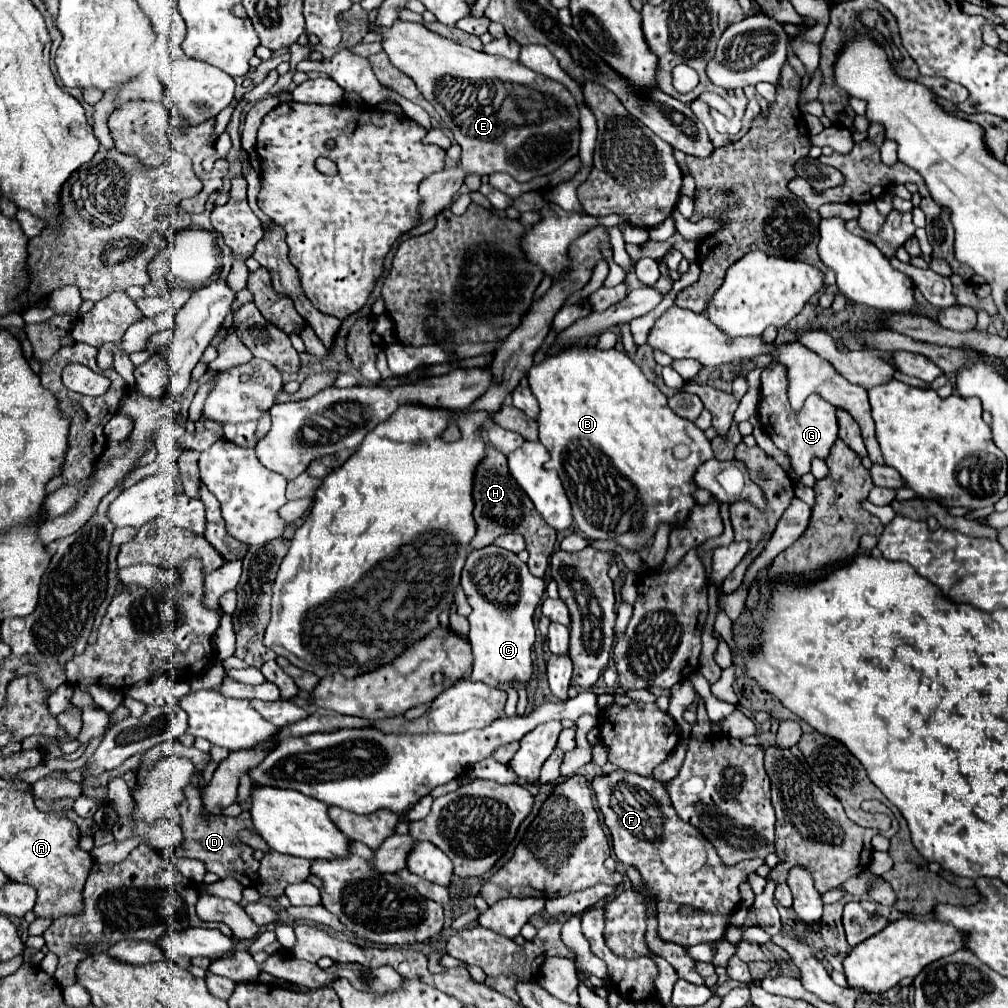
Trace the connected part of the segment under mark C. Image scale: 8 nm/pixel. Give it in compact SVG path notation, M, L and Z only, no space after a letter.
M492 544L468 554L462 570L462 588L472 606L468 638L474 652L474 670L470 678L492 688L498 684L512 686L514 682L528 686L533 673L530 654L536 632L532 616L544 594L544 580L532 576L516 554Z

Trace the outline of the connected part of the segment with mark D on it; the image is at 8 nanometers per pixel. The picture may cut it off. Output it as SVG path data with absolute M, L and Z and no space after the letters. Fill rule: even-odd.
M186 802L178 808L178 814L182 818L182 834L184 834L184 844L182 844L182 856L186 858L196 858L200 862L204 862L208 872L218 874L220 878L232 876L232 878L244 878L244 874L250 874L250 884L256 886L258 884L258 868L260 864L254 860L254 850L244 844L240 840L240 830L250 830L252 834L258 834L258 830L252 824L250 812L242 812L238 818L228 818L228 816L216 816L212 822L204 822L200 818L200 808L198 814L192 812L192 806L188 806ZM236 870L236 874L232 874Z

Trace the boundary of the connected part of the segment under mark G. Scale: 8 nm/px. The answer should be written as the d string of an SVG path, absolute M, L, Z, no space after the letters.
M770 364L762 370L762 386L760 386L760 402L758 402L758 418L762 428L770 436L770 440L790 458L792 468L798 476L810 472L810 464L814 458L826 460L830 448L838 438L838 420L836 408L820 396L808 396L802 410L792 410L786 396L786 376L782 364Z

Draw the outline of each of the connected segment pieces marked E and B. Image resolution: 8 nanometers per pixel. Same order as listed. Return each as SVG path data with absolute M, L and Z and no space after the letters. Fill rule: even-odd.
M398 20L392 28L378 28L384 34L384 52L390 62L414 80L422 96L436 108L442 120L450 126L456 142L462 148L462 158L456 168L448 168L428 176L420 184L420 222L430 220L434 214L450 206L454 194L462 188L468 174L490 176L494 172L506 172L516 182L528 182L534 176L546 176L558 170L566 160L578 156L580 144L580 108L574 94L560 82L546 78L544 74L532 72L518 60L512 62L502 56L490 56L476 52L468 46L460 46L448 38L428 32L422 24Z
M572 344L532 366L526 378L540 406L536 418L540 442L550 452L544 468L558 472L572 504L574 522L586 538L606 540L616 536L624 548L638 550L654 536L660 522L680 526L688 518L690 508L696 504L692 498L692 476L702 462L714 458L710 440L694 422L676 416L668 408L666 396L646 380L642 370L624 352ZM676 444L690 444L692 452L686 460L672 456Z

